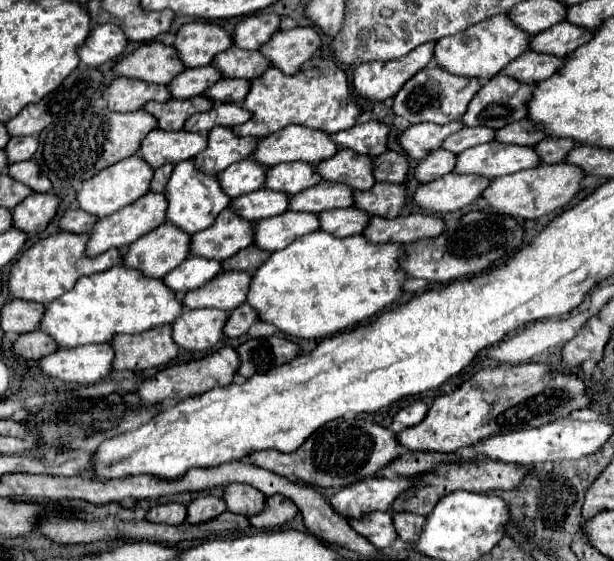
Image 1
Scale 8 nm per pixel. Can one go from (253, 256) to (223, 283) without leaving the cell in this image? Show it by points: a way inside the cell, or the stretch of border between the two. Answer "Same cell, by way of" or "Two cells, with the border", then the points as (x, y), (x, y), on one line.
Two cells, with the border (223, 271), (234, 269), (249, 272), (252, 275)

